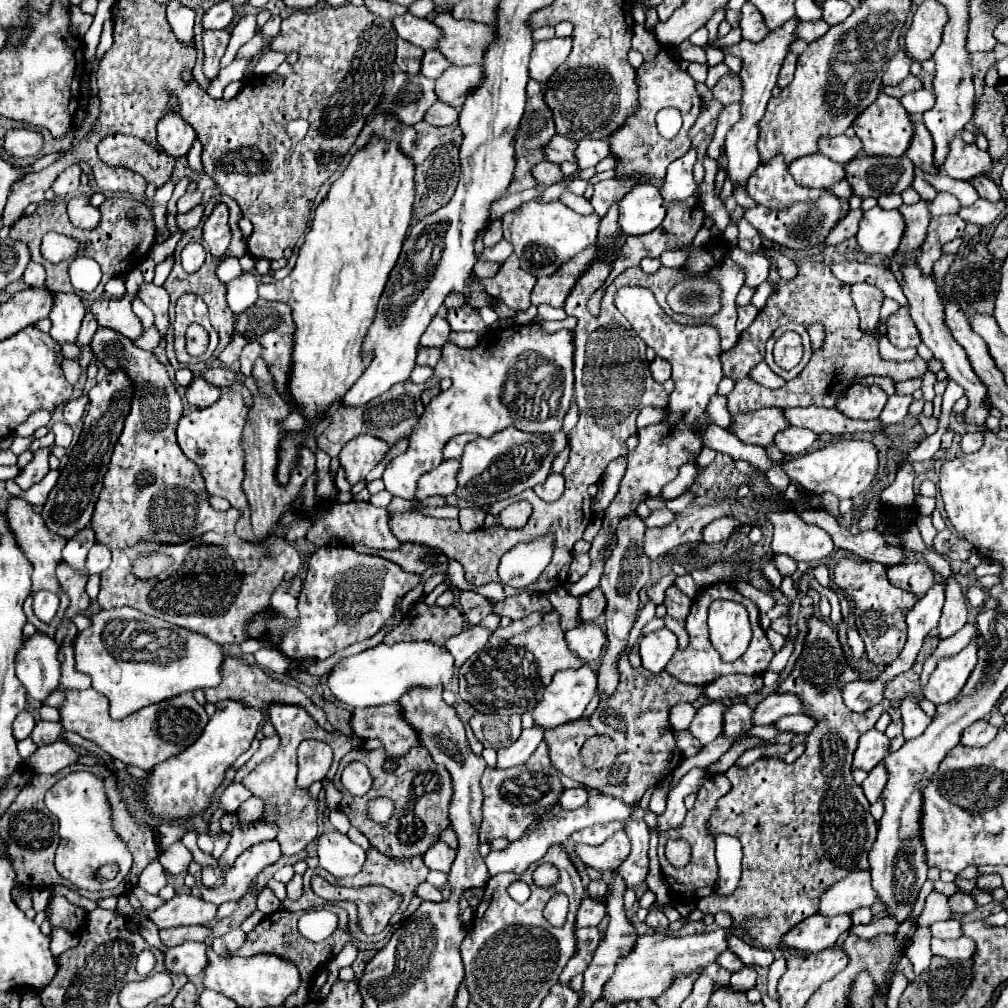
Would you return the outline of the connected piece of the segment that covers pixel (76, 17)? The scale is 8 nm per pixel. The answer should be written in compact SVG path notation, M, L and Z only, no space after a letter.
M72 7L70 9L70 29L72 29L72 35L78 37L78 39L84 39L86 31L92 25L92 19L94 19L92 15L86 15L78 7Z

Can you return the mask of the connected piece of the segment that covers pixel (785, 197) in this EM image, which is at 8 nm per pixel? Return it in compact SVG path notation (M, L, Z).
M778 155L768 163L762 163L748 181L748 195L756 199L758 205L768 209L784 209L798 201L812 203L818 201L822 189L804 189L788 175L784 157Z

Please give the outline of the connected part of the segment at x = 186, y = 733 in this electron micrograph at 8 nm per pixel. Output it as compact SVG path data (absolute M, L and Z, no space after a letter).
M86 689L66 693L66 701L60 707L60 723L66 727L66 731L74 731L84 739L94 741L102 751L110 753L114 759L150 771L156 765L168 761L170 757L176 757L186 747L190 747L208 725L208 715L192 693L184 693L180 697L148 705L126 719L114 721L110 717L108 697L96 693L96 689Z

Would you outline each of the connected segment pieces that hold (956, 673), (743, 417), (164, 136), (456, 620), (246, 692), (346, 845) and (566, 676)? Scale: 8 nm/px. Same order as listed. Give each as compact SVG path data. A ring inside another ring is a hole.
M974 637L956 657L942 659L928 679L924 697L934 705L952 701L964 687L972 669L976 667L976 653L978 653L978 639Z
M760 409L756 413L740 413L732 417L734 435L752 445L768 445L772 443L774 435L788 427L788 421L784 421L784 409Z
M174 93L168 95L168 111L162 115L156 127L158 127L158 143L174 159L186 155L192 141L196 139L194 129L178 115L178 99Z
M418 601L402 619L402 623L384 639L392 645L398 641L434 641L444 645L452 635L458 635L464 629L464 615L454 607L426 605Z
M226 657L224 659L224 665L222 665L222 683L216 687L216 689L206 689L206 701L208 703L218 703L218 701L224 701L224 699L236 699L236 701L244 701L246 705L254 707L254 709L260 709L260 711L266 711L268 705L274 705L274 703L282 703L282 705L296 705L296 707L304 707L312 719L322 727L322 729L328 729L328 719L326 719L326 713L324 709L320 709L318 705L312 703L312 699L308 695L304 695L298 687L292 687L288 683L282 683L282 681L276 681L272 679L268 673L264 673L260 667L246 667L244 661L238 661L238 659L232 659L232 657Z
M334 829L318 837L318 859L320 867L334 877L354 877L360 873L366 853L348 835Z
M588 665L582 669L564 669L556 673L532 713L534 723L544 729L552 729L556 725L580 719L596 693L596 687L596 673Z

